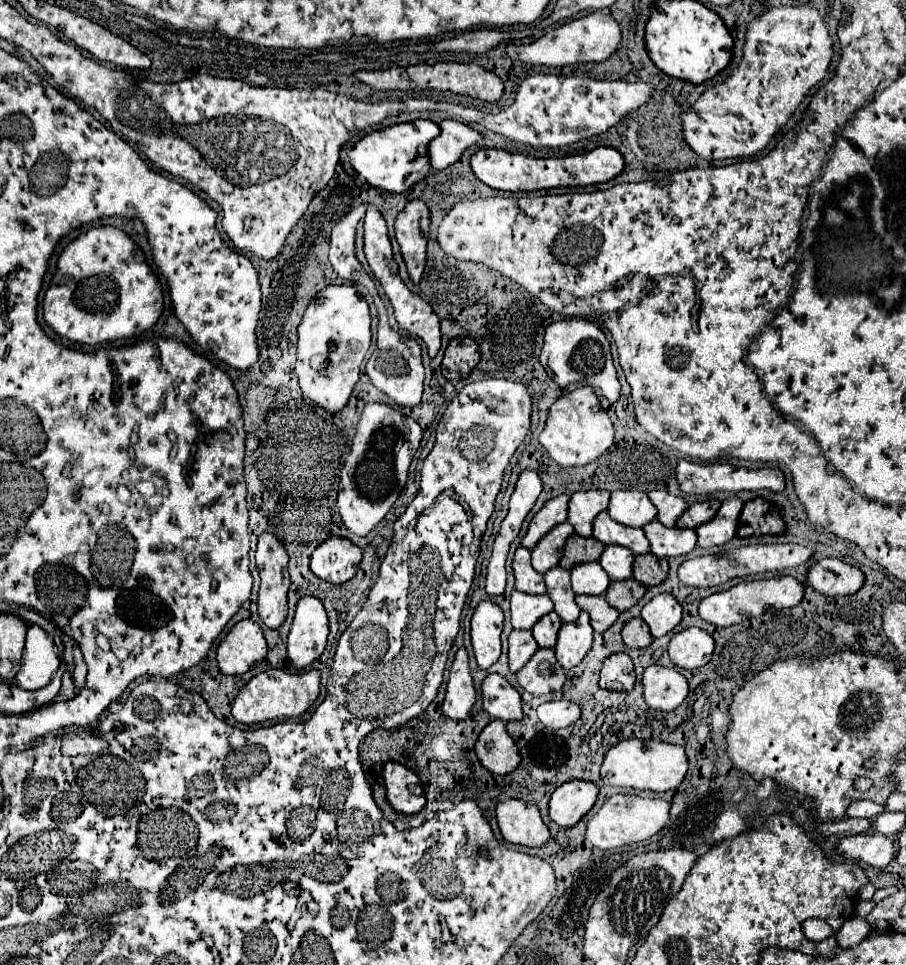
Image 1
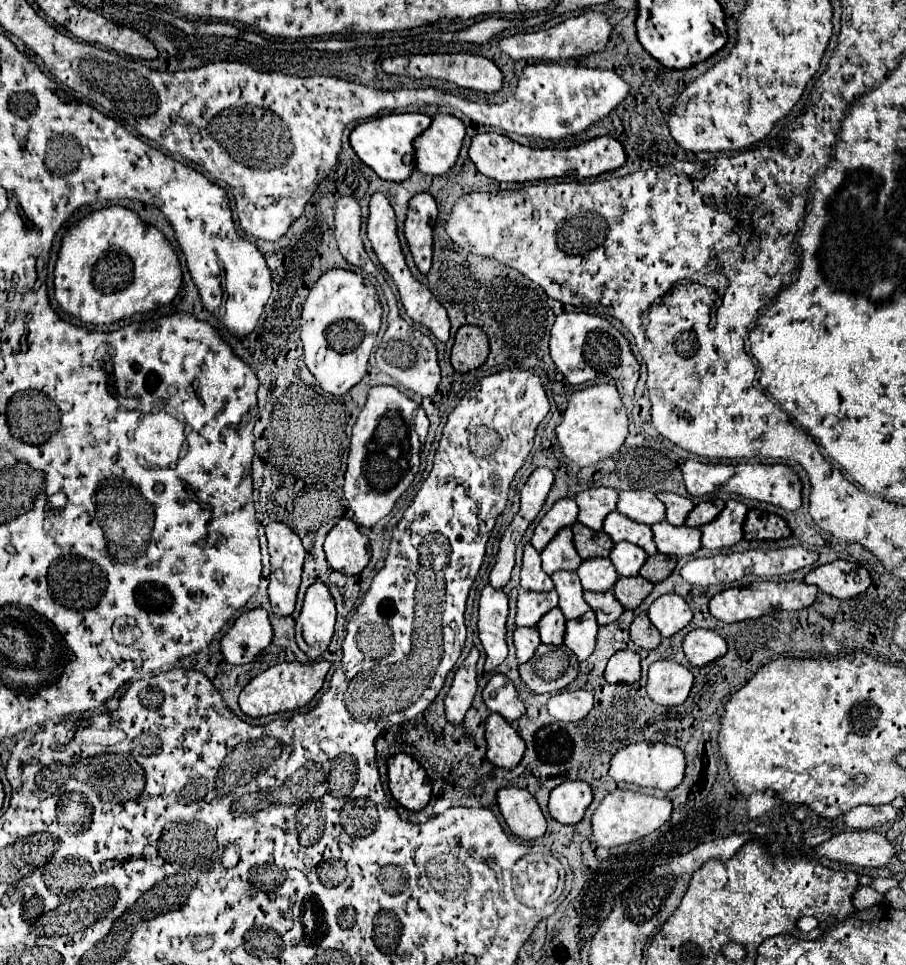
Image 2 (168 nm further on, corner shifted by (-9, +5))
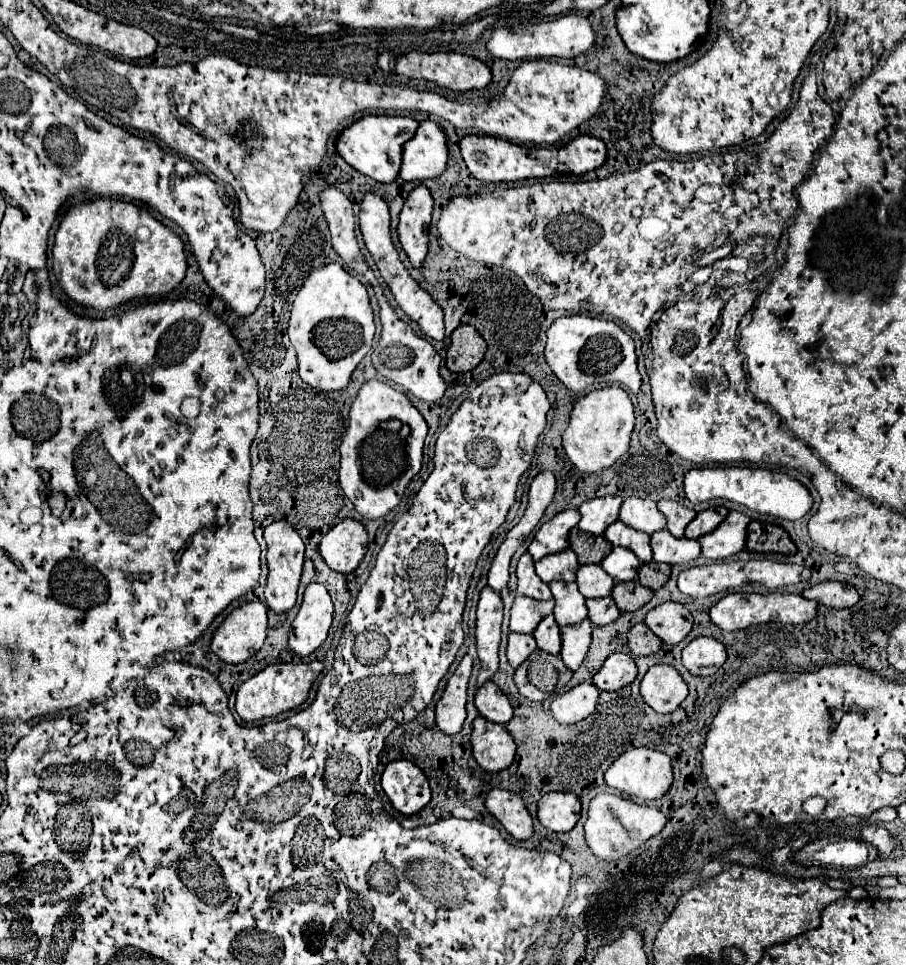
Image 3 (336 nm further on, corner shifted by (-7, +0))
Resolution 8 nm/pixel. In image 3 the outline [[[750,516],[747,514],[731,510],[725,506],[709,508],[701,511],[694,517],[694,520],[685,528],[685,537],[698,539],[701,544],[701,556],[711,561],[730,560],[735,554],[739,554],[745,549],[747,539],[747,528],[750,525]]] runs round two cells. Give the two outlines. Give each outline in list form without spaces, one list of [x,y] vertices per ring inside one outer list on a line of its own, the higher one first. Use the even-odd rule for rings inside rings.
[[[725,506],[709,508],[701,511],[694,517],[694,520],[685,528],[685,537],[689,539],[698,539],[701,536],[710,534],[720,526],[721,522],[728,517],[729,509]]]
[[[731,510],[720,526],[698,538],[701,556],[711,561],[730,560],[745,549],[750,516]]]

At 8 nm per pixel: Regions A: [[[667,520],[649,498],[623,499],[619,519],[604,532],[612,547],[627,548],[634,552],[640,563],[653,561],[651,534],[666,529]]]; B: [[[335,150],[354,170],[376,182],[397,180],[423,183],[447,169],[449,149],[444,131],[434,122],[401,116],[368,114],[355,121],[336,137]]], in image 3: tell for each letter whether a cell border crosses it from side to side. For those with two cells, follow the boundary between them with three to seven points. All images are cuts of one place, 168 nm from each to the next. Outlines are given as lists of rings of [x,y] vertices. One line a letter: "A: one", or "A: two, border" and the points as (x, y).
A: two, border (618, 519), (625, 525), (650, 535)
B: two, border (419, 120), (413, 135), (401, 149), (398, 176)

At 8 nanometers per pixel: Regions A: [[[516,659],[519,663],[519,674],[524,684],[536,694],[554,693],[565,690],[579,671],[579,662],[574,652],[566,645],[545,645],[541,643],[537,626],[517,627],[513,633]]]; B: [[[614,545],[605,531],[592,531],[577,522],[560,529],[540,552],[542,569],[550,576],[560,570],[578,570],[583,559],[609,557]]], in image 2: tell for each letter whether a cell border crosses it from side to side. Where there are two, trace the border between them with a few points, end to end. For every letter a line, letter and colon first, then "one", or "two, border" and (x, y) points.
A: two, border (541, 643), (535, 649), (533, 655), (519, 665)
B: two, border (571, 526), (573, 547), (582, 560)

